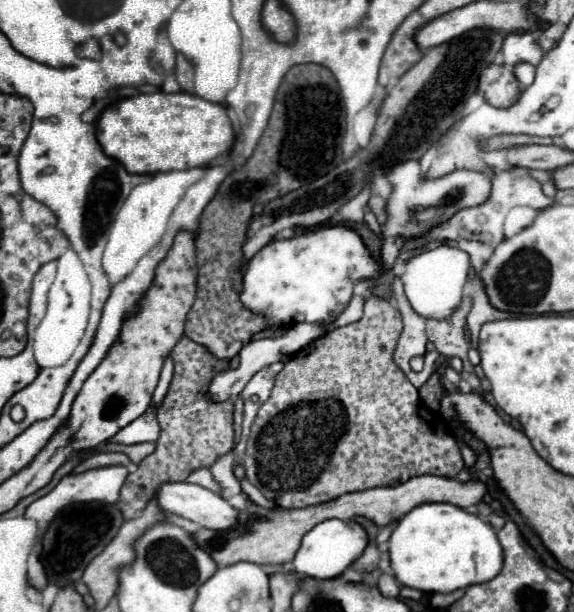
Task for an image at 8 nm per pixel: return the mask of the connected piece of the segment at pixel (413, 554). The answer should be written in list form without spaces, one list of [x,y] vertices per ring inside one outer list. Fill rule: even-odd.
[[[424,503],[406,513],[390,535],[388,551],[396,581],[424,593],[452,593],[490,581],[502,569],[502,547],[494,529],[450,503]]]

